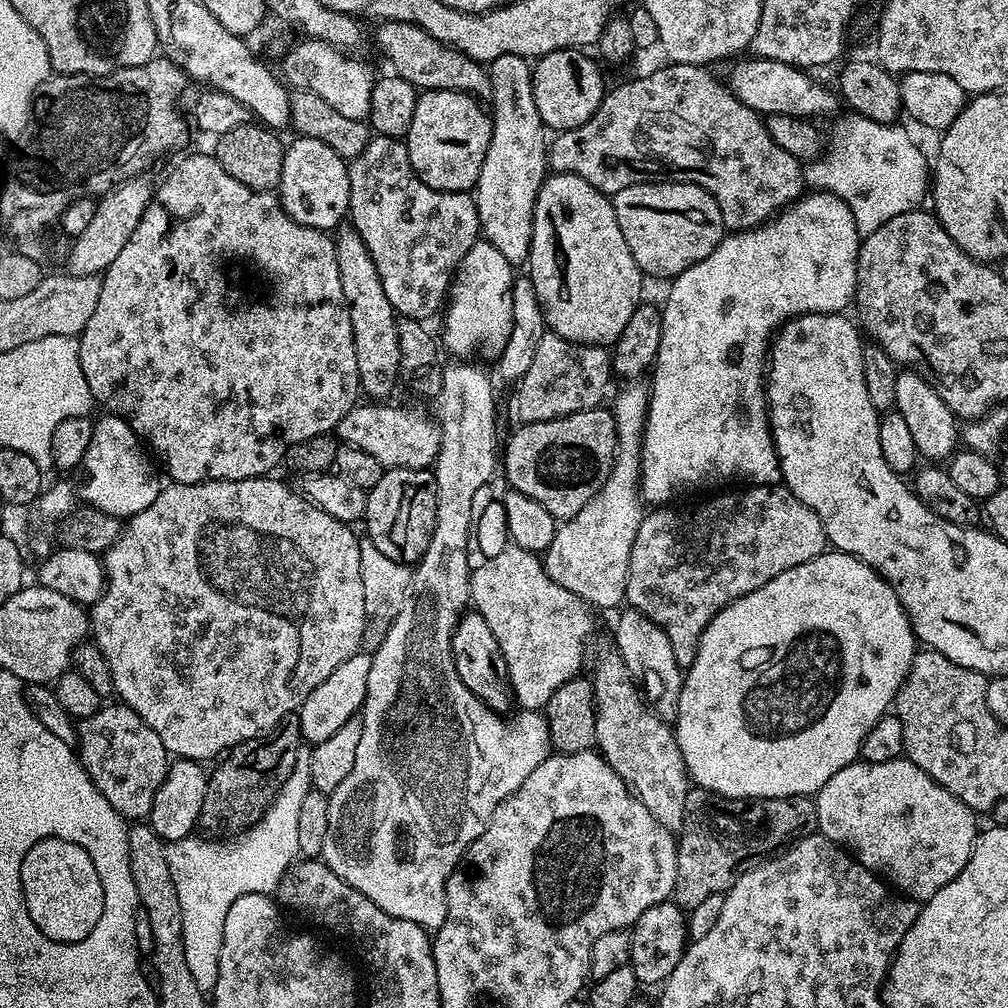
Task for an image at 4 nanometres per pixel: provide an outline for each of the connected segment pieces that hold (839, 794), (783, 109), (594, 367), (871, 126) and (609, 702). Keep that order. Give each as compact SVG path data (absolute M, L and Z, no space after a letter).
M907 758L877 764L857 762L846 766L815 793L814 799L819 835L843 846L862 867L869 868L909 900L929 900L942 890L942 886L946 886L946 882L958 878L976 845L977 813L954 798L950 790L938 786L930 774L914 766Z
M751 58L752 60L744 60L741 59L739 62L741 64L736 64L732 68L732 73L729 76L726 76L726 83L728 85L728 89L730 89L733 94L738 98L738 102L742 102L746 106L750 106L750 110L754 110L755 112L763 114L765 117L773 116L774 114L786 114L787 116L798 116L801 118L817 118L816 116L832 116L835 117L837 115L836 112L836 100L838 104L838 96L835 91L832 92L828 88L823 88L822 85L819 84L816 80L811 80L808 77L809 73L807 71L801 70L796 67L794 64L787 64L786 62L778 62L777 60L765 60L763 58Z
M545 331L530 368L515 385L517 421L546 422L587 408L599 408L605 403L604 395L611 380L614 380L612 353L605 345L570 342L557 332Z
M859 114L847 115L835 121L822 155L807 165L804 183L809 189L832 192L842 198L850 206L858 234L863 238L874 234L890 218L915 212L923 200L925 203L930 192L930 160L900 122L879 124Z
M614 650L597 654L590 679L596 703L595 747L604 761L622 778L627 788L640 799L642 806L650 810L652 817L668 832L679 833L686 810L686 794L690 791L690 777L675 731L649 708L648 701L640 694L635 678L630 670L626 670L626 662L622 662L622 658Z

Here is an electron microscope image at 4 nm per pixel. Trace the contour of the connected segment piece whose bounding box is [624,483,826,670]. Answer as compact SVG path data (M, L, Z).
M753 483L751 486L744 487L748 488L742 489L741 492L728 492L725 496L716 496L713 500L704 500L701 504L694 505L693 508L672 508L673 506L653 507L649 511L652 513L649 516L647 513L641 519L640 525L638 526L638 534L634 538L634 546L630 550L630 566L628 567L624 599L635 611L646 614L646 618L653 620L664 631L666 638L670 638L670 646L674 646L674 658L678 658L681 669L688 669L694 662L696 647L700 641L701 634L704 633L709 622L726 605L734 602L738 598L742 598L746 594L750 594L754 590L758 590L762 586L766 586L766 582L770 582L770 578L778 578L778 574L782 574L794 566L802 566L802 562L810 562L810 558L821 556L826 551L824 527L818 518L818 514L814 514L814 510L810 510L810 506L803 504L787 486L783 483Z

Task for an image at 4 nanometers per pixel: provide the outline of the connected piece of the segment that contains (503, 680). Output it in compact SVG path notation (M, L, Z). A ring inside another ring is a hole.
M465 611L456 623L456 629L452 631L452 661L466 690L470 690L470 694L477 696L486 707L501 714L507 713L508 707L513 707L514 697L508 681L506 658L498 646L498 638L494 638L494 630L486 626L486 618L482 618L480 612Z

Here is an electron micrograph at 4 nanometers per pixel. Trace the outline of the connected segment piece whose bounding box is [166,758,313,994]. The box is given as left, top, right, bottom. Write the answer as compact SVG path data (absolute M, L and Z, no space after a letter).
M301 758L294 762L294 770L290 770L290 778L286 778L286 782L282 782L282 790L278 790L276 800L264 812L264 816L258 823L253 824L251 828L239 833L235 837L236 844L223 844L220 838L204 838L208 840L199 840L199 835L193 834L185 840L173 840L167 845L168 853L166 854L166 862L170 866L170 878L174 878L174 890L178 890L178 906L182 906L182 946L186 954L186 967L189 968L194 982L198 986L198 990L202 990L206 994L210 994L214 990L214 986L218 982L218 962L222 954L222 930L226 926L226 913L229 912L230 906L234 906L237 898L242 898L242 894L272 894L280 884L280 879L288 873L294 861L298 856L298 813L302 806L302 801L306 798L306 794L310 794L312 789L312 779L310 778L310 762L307 758Z

